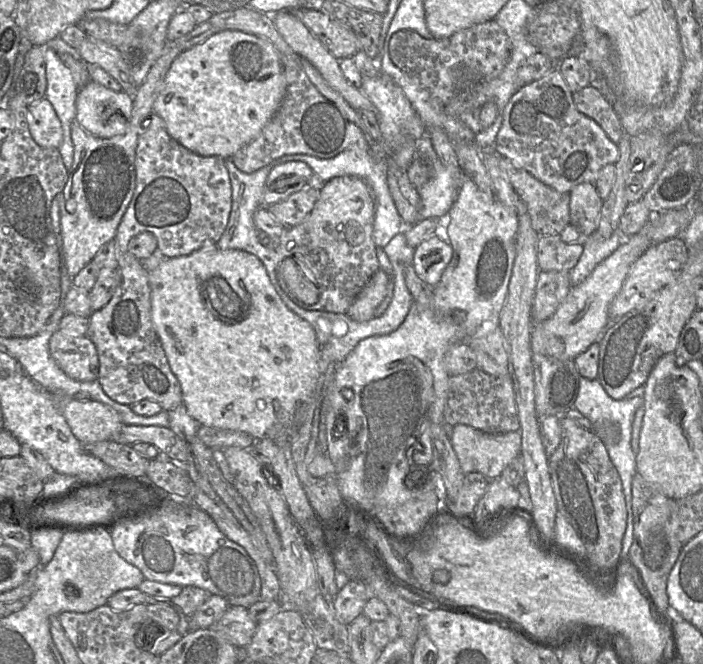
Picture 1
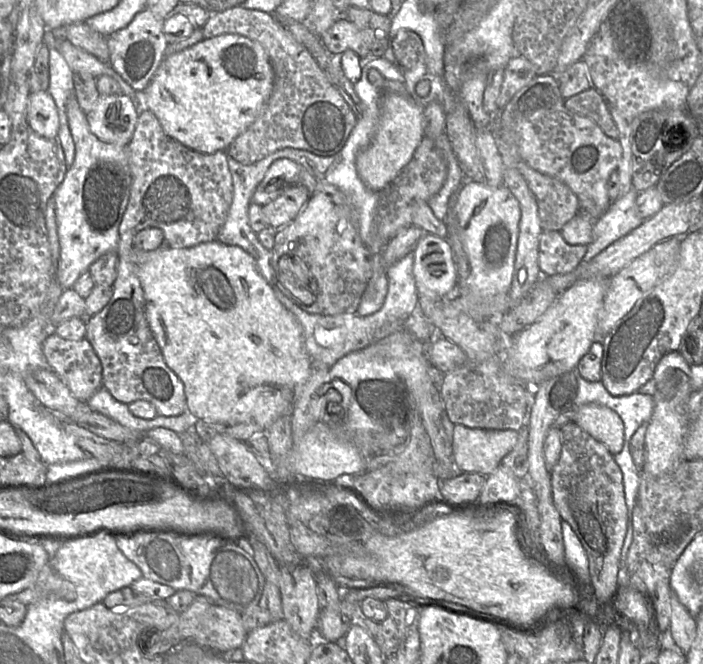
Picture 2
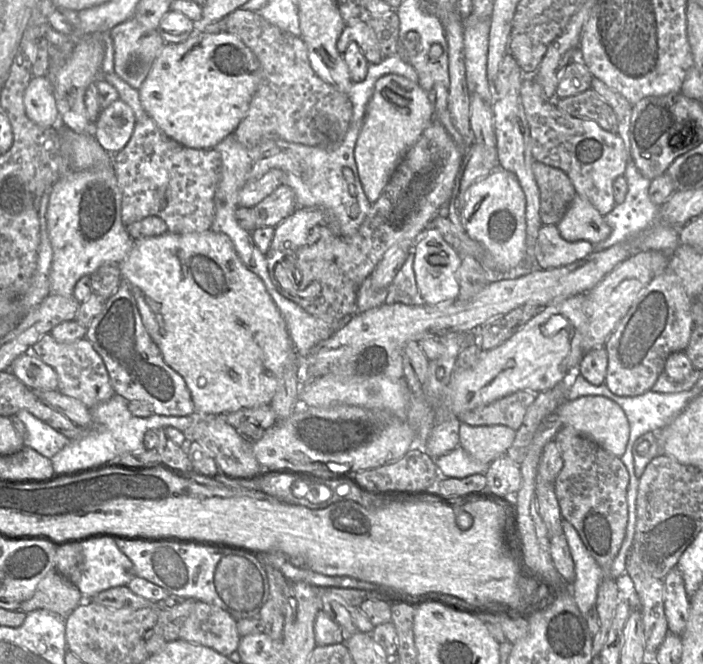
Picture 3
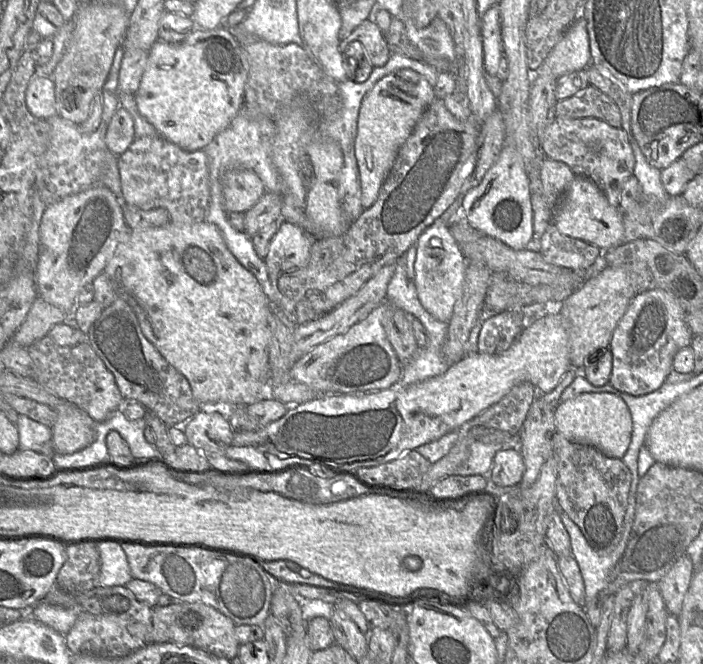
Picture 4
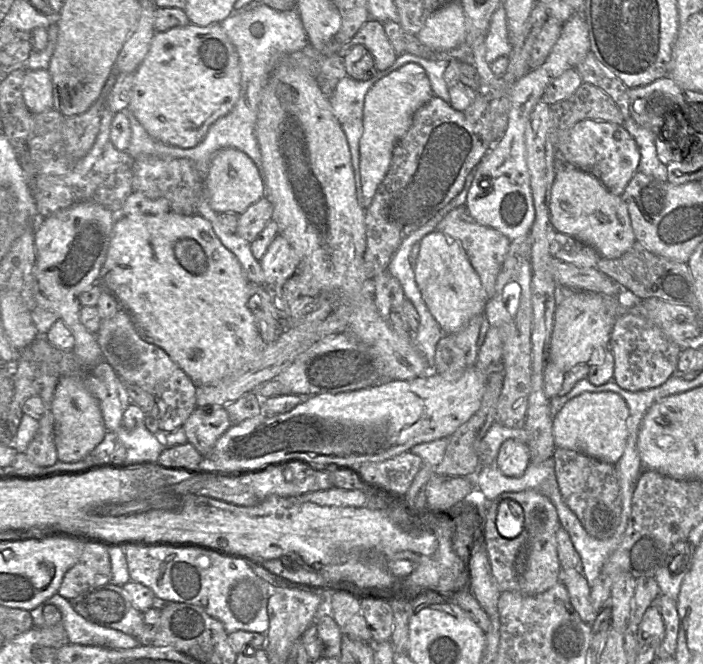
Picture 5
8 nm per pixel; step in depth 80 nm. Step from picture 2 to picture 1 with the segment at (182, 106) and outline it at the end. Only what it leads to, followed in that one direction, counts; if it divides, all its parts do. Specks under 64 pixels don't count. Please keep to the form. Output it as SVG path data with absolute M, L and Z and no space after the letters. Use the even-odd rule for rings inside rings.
M223 31L174 59L153 103L153 113L163 119L168 134L187 150L227 160L260 134L279 108L285 89L279 56L269 41L241 31Z

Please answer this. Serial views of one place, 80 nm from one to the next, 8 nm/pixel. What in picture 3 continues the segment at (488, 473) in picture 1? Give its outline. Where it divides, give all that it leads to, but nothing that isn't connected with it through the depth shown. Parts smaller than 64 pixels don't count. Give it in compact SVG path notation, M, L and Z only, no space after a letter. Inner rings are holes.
M461 423L459 427L459 446L473 458L489 464L506 454L515 437L516 431L501 425L471 426Z

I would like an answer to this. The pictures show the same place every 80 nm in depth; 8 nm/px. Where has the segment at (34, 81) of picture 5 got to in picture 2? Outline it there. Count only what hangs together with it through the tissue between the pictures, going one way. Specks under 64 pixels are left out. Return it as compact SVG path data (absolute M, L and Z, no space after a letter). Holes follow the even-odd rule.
M48 91L30 93L27 100L27 121L39 136L56 138L59 130L59 117L53 98Z

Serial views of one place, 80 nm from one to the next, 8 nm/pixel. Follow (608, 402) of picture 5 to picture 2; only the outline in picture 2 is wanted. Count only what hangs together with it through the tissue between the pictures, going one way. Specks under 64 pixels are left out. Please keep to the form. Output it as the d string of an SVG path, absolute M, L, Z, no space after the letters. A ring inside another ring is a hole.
M587 403L574 408L575 424L601 442L612 455L624 445L624 424L620 416L608 407Z

